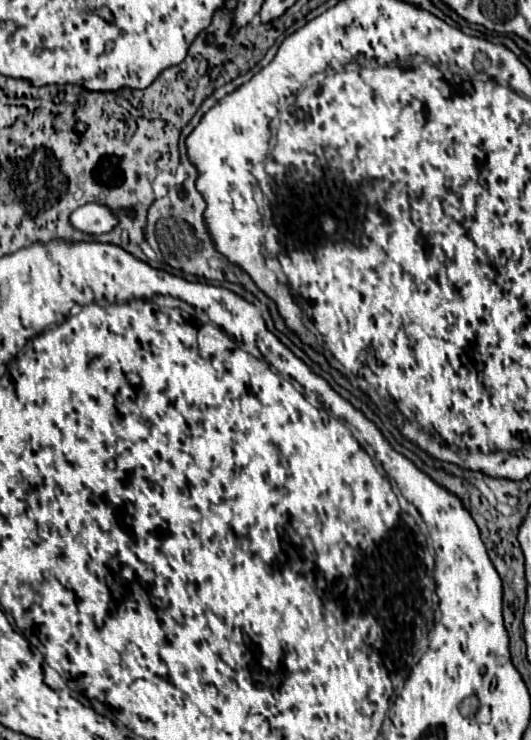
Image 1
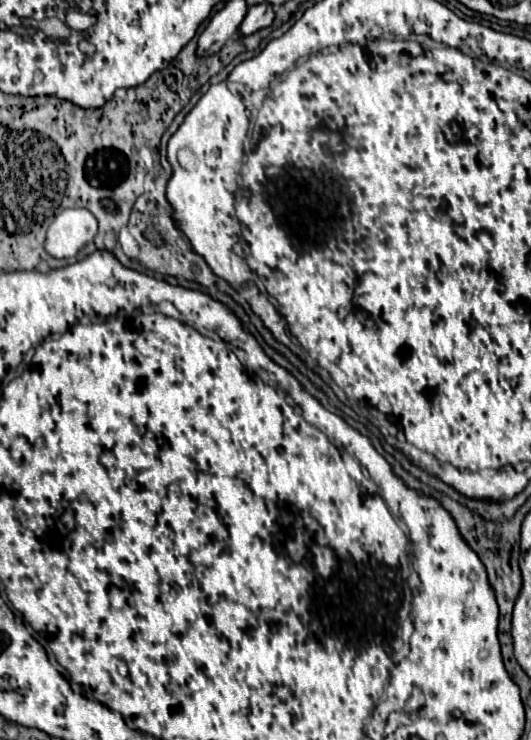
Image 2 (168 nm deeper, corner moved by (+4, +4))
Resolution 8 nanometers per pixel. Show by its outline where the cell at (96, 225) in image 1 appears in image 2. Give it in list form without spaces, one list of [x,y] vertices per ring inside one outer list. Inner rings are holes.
[[[86,208],[62,210],[46,234],[46,252],[54,258],[76,256],[98,232],[98,220]]]

